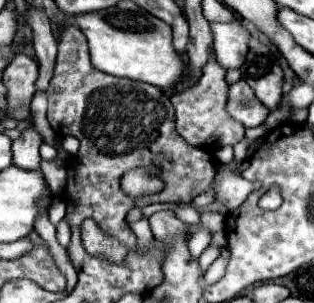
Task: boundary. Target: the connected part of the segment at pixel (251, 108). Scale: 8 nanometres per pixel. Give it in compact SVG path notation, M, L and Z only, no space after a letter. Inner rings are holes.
M242 79L234 85L230 85L228 93L228 113L240 121L244 127L258 127L268 117L266 107L256 99L254 91L248 87L248 83L242 83Z

